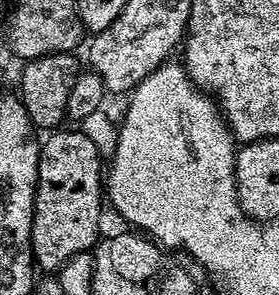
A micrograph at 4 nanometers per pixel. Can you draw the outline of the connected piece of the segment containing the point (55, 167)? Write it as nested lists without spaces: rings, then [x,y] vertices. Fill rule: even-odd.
[[[57,130],[49,141],[42,143],[37,158],[37,193],[33,195],[33,229],[31,251],[36,267],[53,274],[73,256],[88,252],[101,236],[99,218],[103,211],[103,161],[94,143],[80,130]]]

